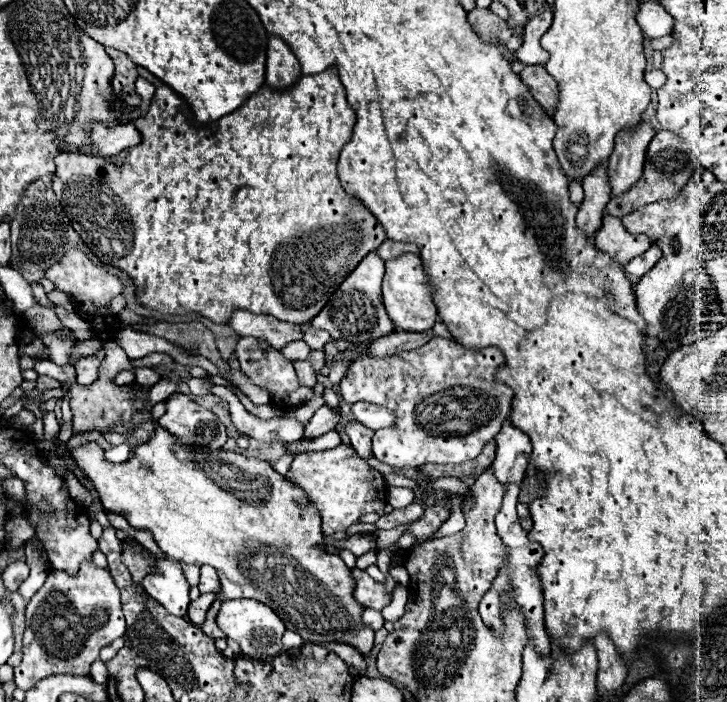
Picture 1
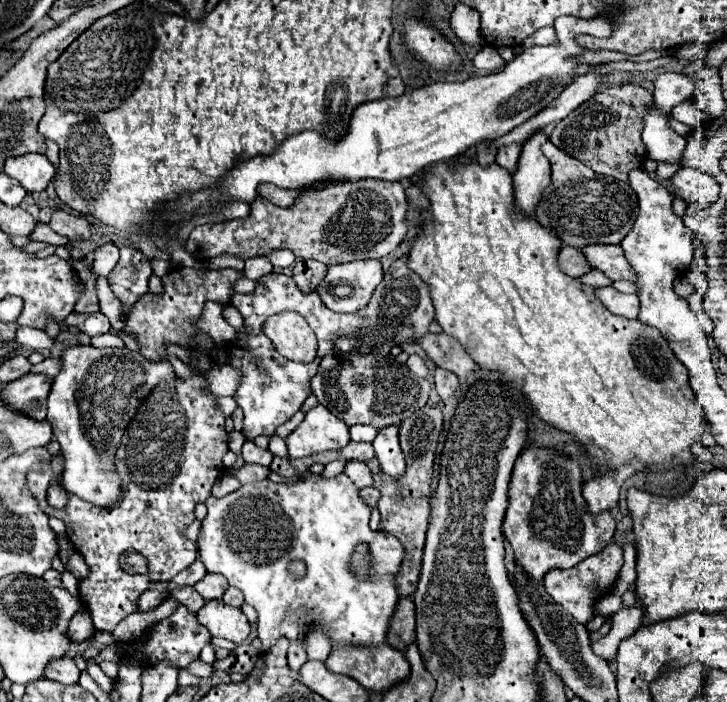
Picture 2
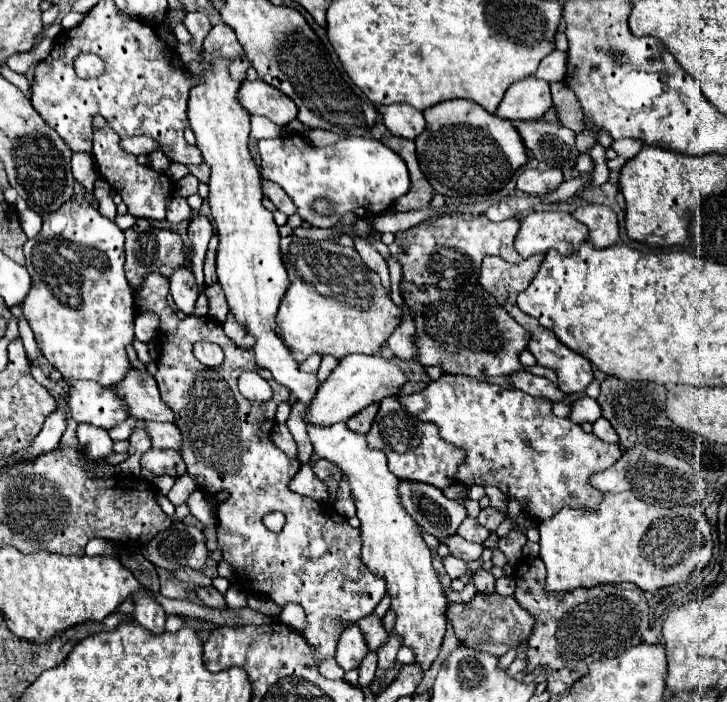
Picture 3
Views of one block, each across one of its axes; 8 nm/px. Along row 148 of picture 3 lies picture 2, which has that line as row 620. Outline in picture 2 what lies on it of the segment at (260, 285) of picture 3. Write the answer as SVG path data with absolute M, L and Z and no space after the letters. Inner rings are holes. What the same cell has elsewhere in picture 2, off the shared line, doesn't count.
M222 600L206 602L196 616L214 638L226 638L240 644L250 634L250 622L242 614L242 610L228 606Z

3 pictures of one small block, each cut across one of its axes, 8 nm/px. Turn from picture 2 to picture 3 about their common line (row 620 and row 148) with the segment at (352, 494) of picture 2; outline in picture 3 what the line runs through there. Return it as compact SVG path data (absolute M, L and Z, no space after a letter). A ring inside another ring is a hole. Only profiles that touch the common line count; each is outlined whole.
M286 134L286 136L274 138L274 140L258 140L258 152L262 158L262 162L260 162L262 178L278 184L296 204L300 218L316 228L330 228L336 222L340 222L346 214L356 214L360 218L374 218L380 212L388 210L394 204L394 200L404 196L410 188L410 176L408 176L408 168L406 168L404 160L374 138L346 136L346 138L340 138L334 146L314 148L306 140L302 140L302 136ZM316 198L328 198L330 202L334 202L336 204L334 216L318 216L316 212L312 212L312 202Z

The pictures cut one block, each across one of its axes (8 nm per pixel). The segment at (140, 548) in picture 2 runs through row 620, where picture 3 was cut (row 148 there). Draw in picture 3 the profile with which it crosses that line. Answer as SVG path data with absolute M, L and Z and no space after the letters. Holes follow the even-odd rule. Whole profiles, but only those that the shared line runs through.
M106 126L104 130L94 130L94 158L100 168L100 174L110 182L110 186L122 196L124 204L128 206L128 214L134 218L146 218L146 220L164 220L166 216L166 200L174 194L176 184L164 174L156 174L148 166L140 166L136 162L136 156L124 152L120 148L118 134Z

